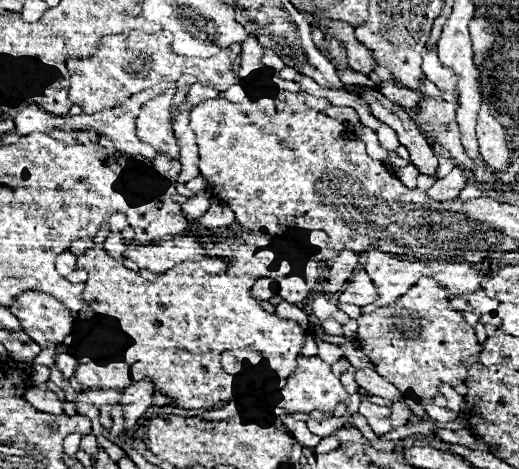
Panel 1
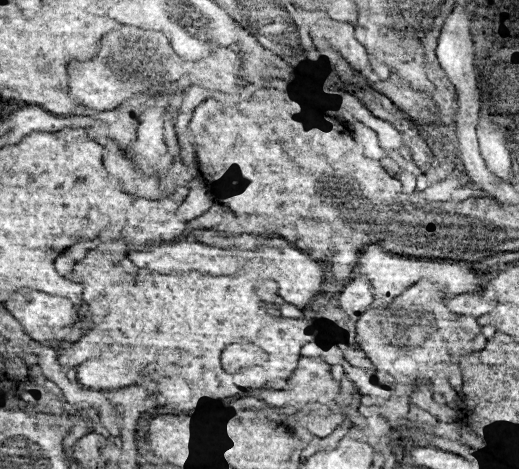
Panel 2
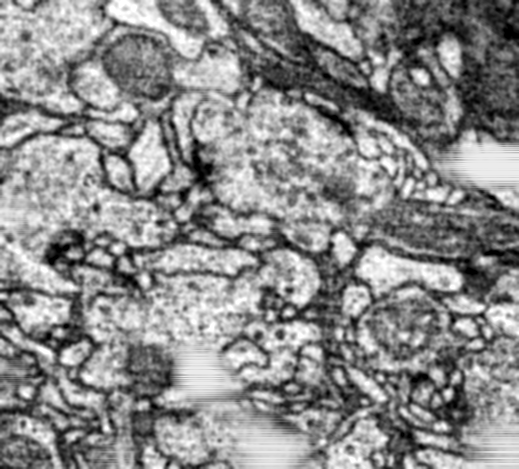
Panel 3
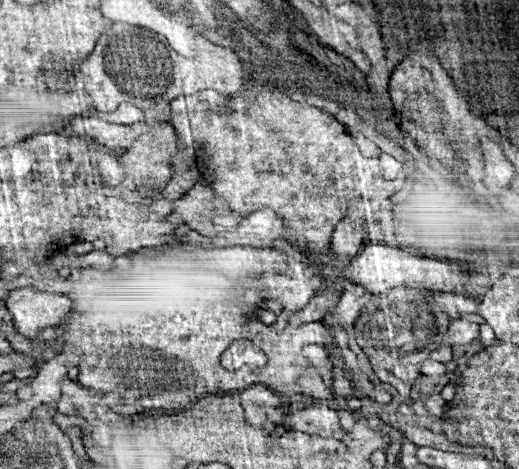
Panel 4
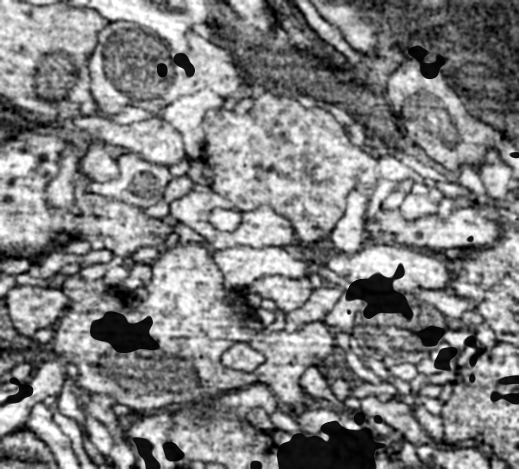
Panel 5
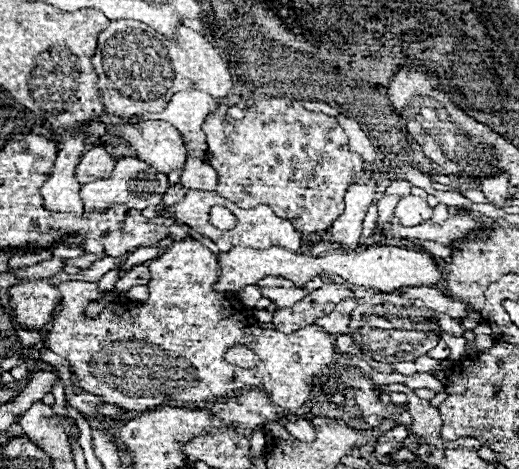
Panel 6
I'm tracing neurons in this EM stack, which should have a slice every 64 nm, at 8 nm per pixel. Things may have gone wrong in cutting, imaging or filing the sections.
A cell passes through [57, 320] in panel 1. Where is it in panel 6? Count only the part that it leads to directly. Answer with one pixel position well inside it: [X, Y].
[33, 304]

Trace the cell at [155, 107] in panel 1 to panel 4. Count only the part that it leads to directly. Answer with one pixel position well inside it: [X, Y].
[145, 178]

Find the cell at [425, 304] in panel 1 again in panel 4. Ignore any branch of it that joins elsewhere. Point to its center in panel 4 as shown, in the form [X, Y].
[401, 329]

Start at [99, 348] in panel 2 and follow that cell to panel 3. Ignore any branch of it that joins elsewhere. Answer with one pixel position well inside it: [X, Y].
[72, 355]

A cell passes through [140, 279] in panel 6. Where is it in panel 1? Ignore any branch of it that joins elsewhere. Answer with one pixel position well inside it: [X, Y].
[159, 259]

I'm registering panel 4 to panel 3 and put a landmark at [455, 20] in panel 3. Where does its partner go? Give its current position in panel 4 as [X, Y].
[455, 20]

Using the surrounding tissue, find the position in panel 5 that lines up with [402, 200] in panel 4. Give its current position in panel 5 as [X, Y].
[402, 200]

